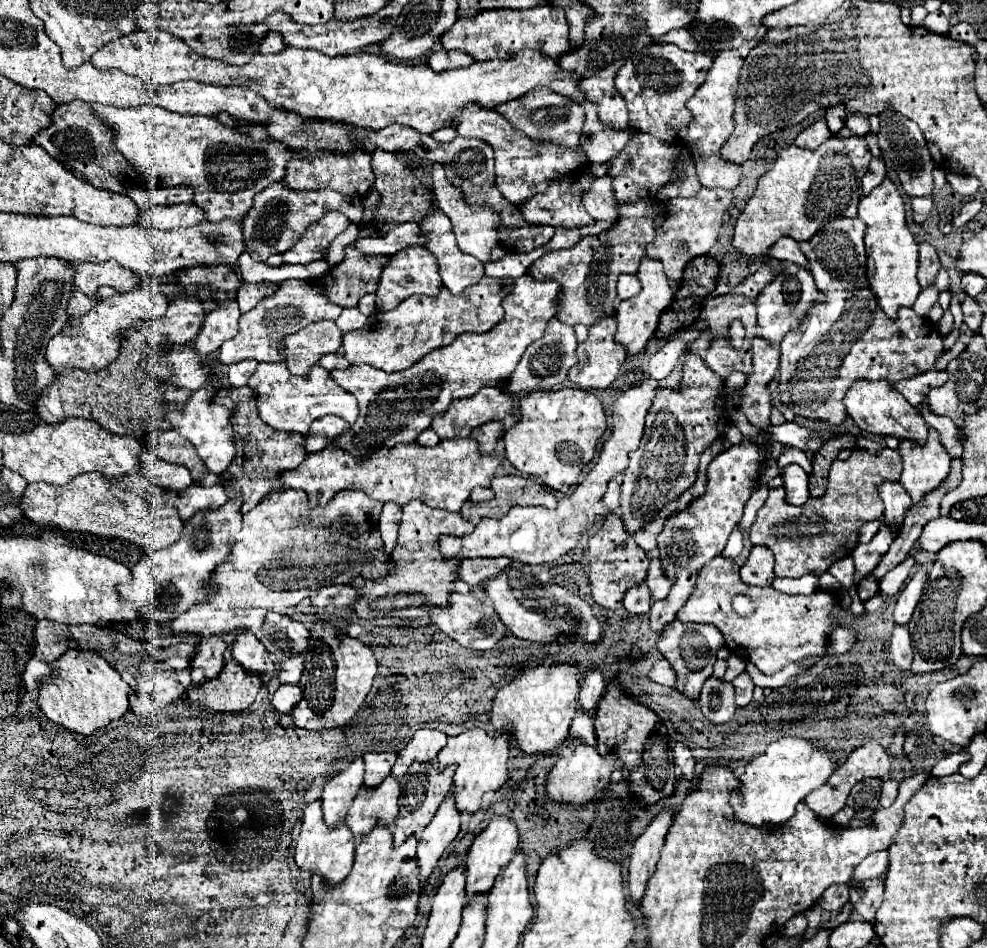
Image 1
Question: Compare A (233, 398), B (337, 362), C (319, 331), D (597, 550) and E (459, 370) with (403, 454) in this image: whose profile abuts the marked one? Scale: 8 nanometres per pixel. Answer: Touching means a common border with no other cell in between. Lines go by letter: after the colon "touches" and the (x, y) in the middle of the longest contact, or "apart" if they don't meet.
A: touches (292, 470)
B: apart
C: apart
D: apart
E: touches (372, 451)

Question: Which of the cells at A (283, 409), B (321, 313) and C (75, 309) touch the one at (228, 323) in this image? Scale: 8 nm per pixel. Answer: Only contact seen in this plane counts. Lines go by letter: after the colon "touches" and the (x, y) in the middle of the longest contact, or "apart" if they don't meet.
A: apart
B: touches (235, 334)
C: apart

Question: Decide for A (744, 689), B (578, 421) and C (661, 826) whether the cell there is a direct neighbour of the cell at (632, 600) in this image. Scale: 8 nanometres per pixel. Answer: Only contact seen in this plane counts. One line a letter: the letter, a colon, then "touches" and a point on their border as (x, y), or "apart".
A: apart
B: apart
C: apart

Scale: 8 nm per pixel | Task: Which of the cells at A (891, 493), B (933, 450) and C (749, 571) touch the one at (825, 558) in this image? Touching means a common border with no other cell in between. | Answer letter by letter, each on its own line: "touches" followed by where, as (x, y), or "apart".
A: touches (881, 497)
B: touches (902, 463)
C: touches (772, 557)

